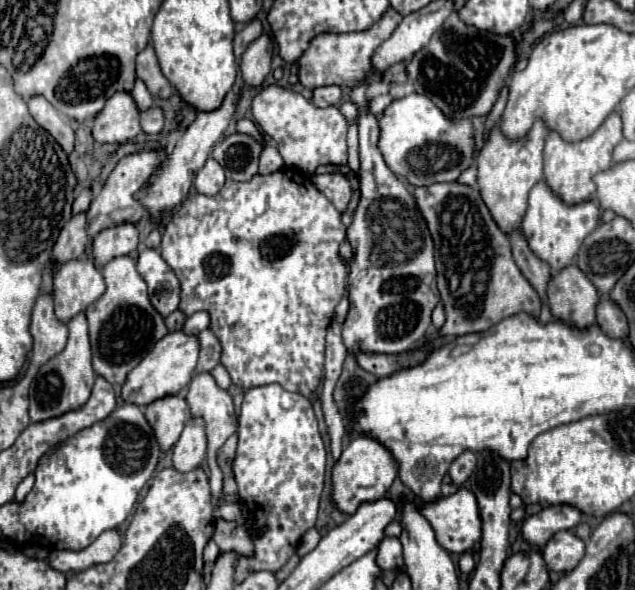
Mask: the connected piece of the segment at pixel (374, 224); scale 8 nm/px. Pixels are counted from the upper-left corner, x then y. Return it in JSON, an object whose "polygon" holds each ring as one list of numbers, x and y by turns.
{"polygon":[[363,83,349,91,349,99,359,107,359,157,361,157,361,201,353,215,353,223,347,229,351,247,355,249,349,273,349,301,351,309,343,323,343,341,349,353,369,351,369,353,401,353,411,349,429,329,431,313,439,303,439,291,435,281,435,261,433,261,433,239,429,235,427,223,421,217,413,193,407,185,397,179,397,175,387,167,379,151,379,117,369,111,369,85]]}

